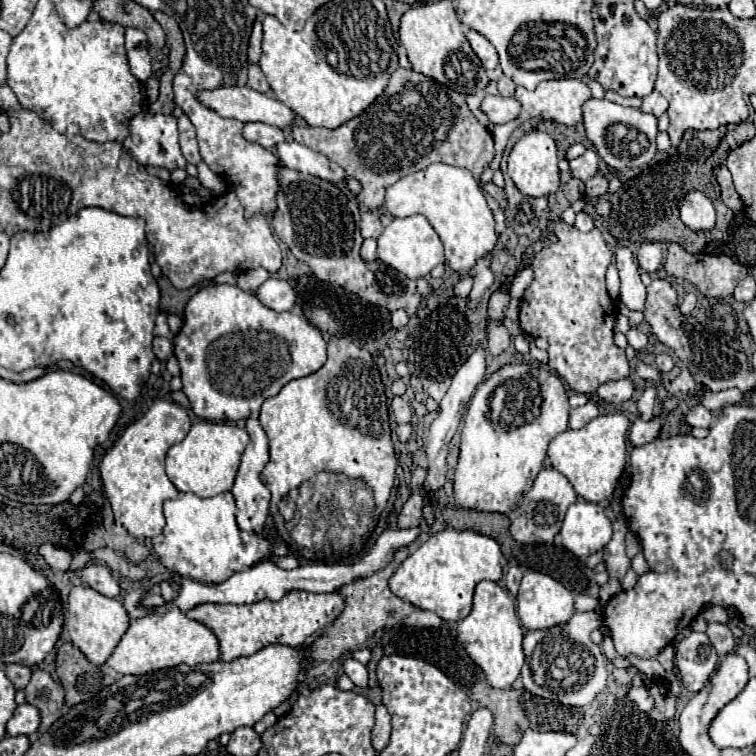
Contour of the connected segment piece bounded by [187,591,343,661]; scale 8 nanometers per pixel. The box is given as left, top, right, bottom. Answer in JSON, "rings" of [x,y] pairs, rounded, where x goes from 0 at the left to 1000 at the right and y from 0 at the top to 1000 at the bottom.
{"rings":[[[385,782],[366,798],[353,792],[332,800],[269,798],[247,808],[247,816],[274,827],[284,837],[284,843],[290,845],[292,874],[308,874],[319,866],[335,866],[353,853],[398,856],[417,837],[427,835],[435,824],[440,824],[451,808],[454,808],[454,790],[448,784],[419,787],[406,782]]]}

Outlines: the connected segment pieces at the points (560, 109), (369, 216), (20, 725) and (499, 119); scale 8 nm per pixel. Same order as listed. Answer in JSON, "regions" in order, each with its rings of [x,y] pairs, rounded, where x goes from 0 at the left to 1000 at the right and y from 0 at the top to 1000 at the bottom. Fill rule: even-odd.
{"regions":[[[[739,104],[739,107],[716,107],[705,120],[697,120],[692,115],[684,115],[681,131],[689,136],[689,152],[679,160],[684,168],[689,168],[694,160],[705,155],[718,155],[750,168],[758,168],[769,160],[769,139],[782,128],[782,120],[769,104]]],[[[483,279],[478,284],[478,311],[485,316],[499,316],[507,308],[507,295],[501,290],[501,279]]],[[[30,930],[20,938],[17,948],[12,951],[9,956],[9,972],[36,972],[36,975],[44,975],[49,970],[49,962],[52,962],[52,940],[38,933],[38,930]]],[[[642,126],[634,144],[644,152],[647,163],[652,165],[673,163],[687,152],[687,136],[679,128],[663,128],[663,126]]]]}

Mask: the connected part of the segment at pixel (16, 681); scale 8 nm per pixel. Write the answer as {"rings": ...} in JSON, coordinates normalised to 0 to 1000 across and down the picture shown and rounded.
{"rings":[[[9,880],[7,893],[12,893],[12,901],[20,911],[30,911],[41,898],[41,885],[33,880]]]}

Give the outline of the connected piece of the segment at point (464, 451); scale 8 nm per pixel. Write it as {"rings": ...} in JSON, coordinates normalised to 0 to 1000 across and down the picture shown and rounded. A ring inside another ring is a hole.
{"rings":[[[668,483],[655,491],[647,501],[636,507],[636,512],[631,512],[615,546],[607,612],[599,631],[599,655],[604,671],[655,676],[665,681],[679,676],[679,671],[689,665],[694,649],[700,649],[700,644],[705,642],[710,626],[718,620],[726,583],[734,575],[750,570],[750,554],[750,520],[745,504],[737,496],[729,496],[721,488],[702,488],[700,483]],[[679,499],[694,504],[694,530],[687,538],[679,538],[676,562],[665,565],[660,560],[647,560],[647,522],[652,520],[652,512]]]}

